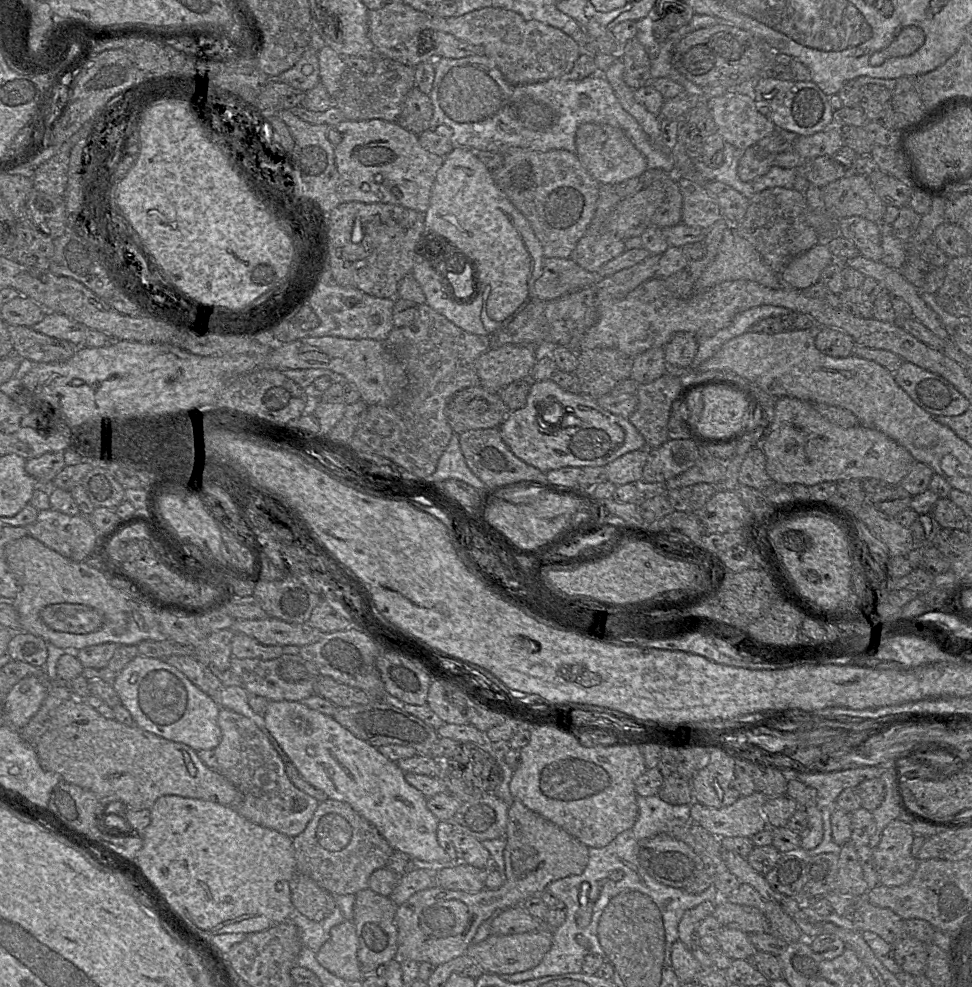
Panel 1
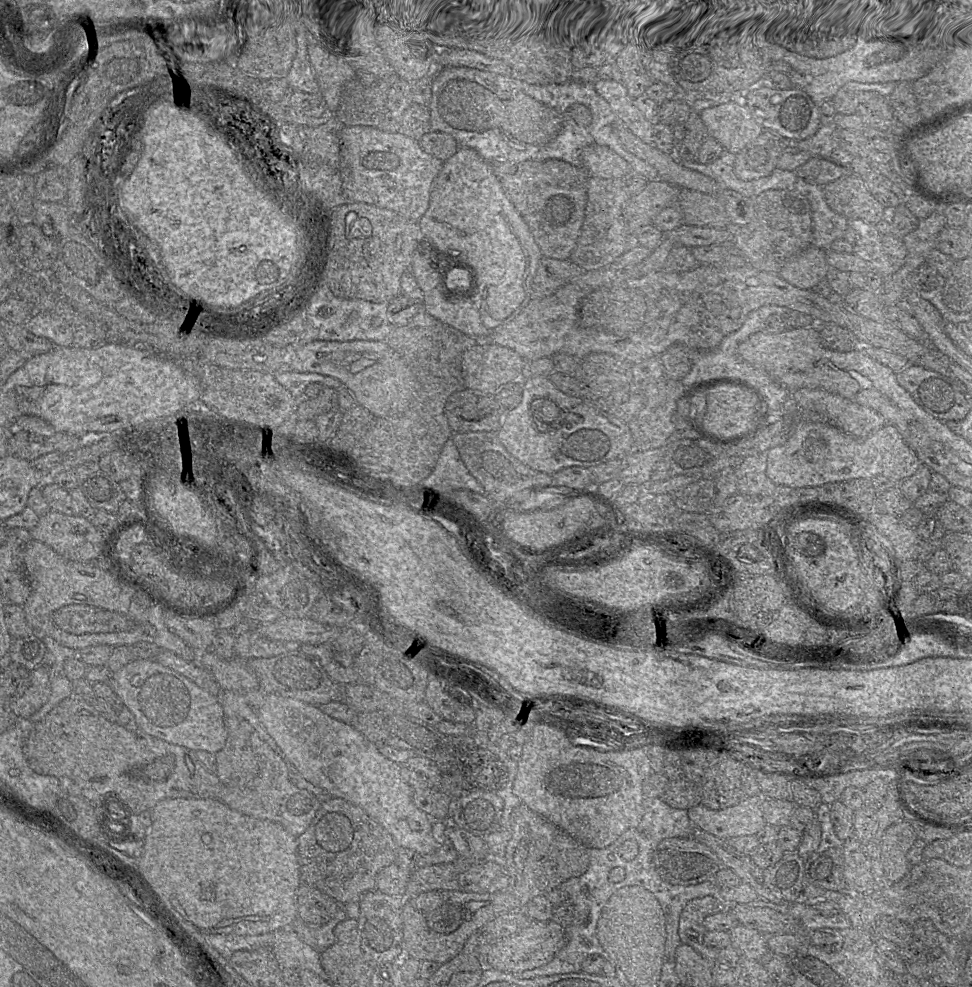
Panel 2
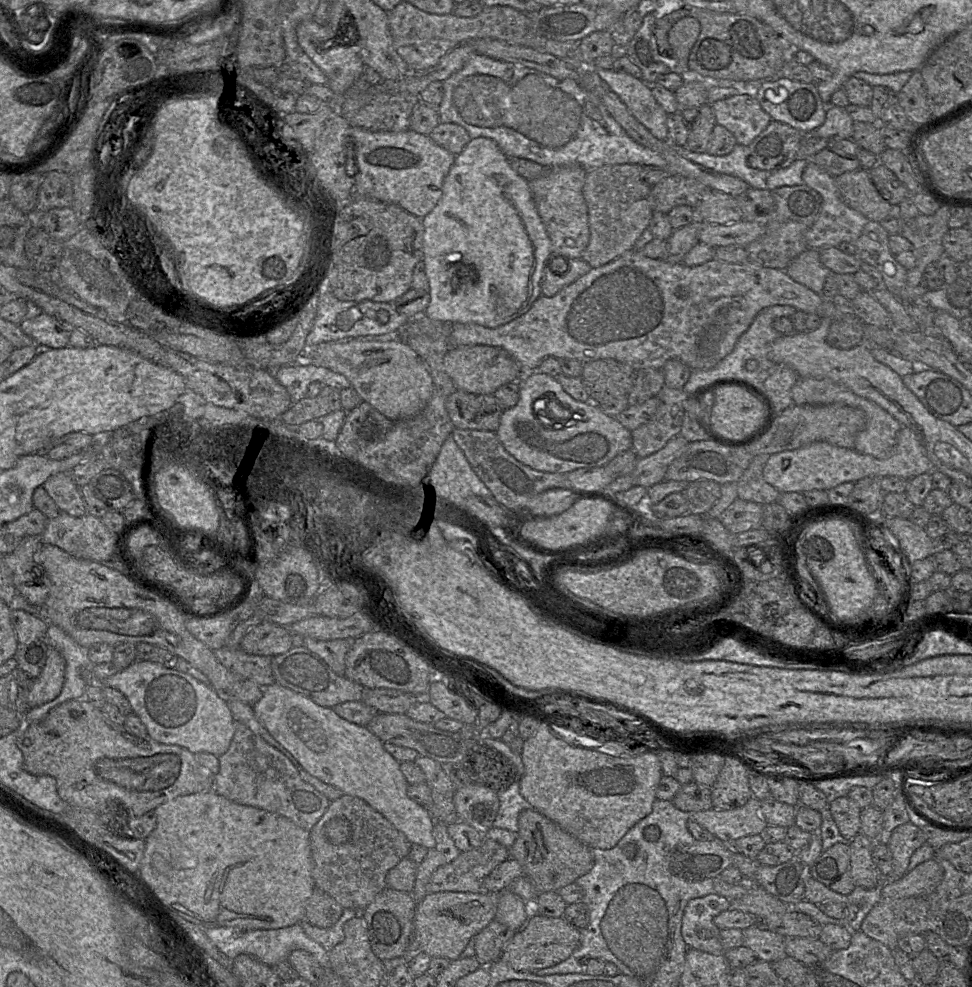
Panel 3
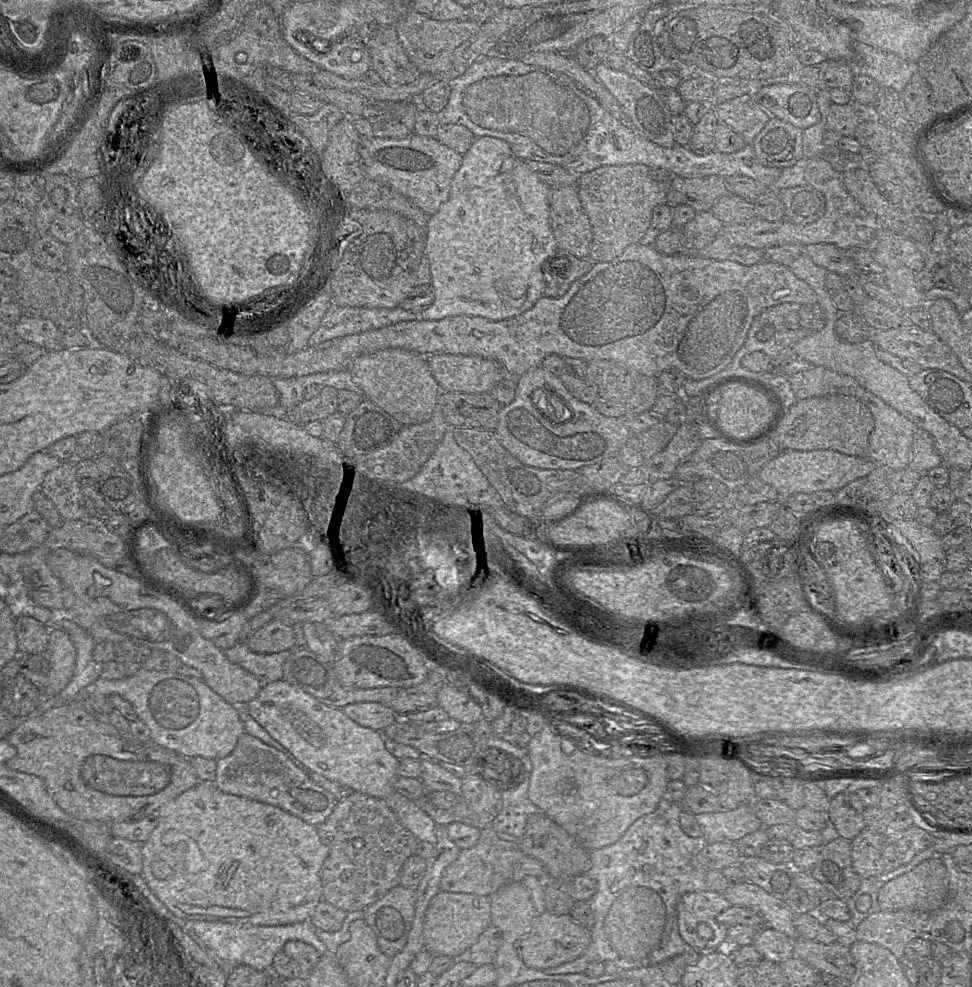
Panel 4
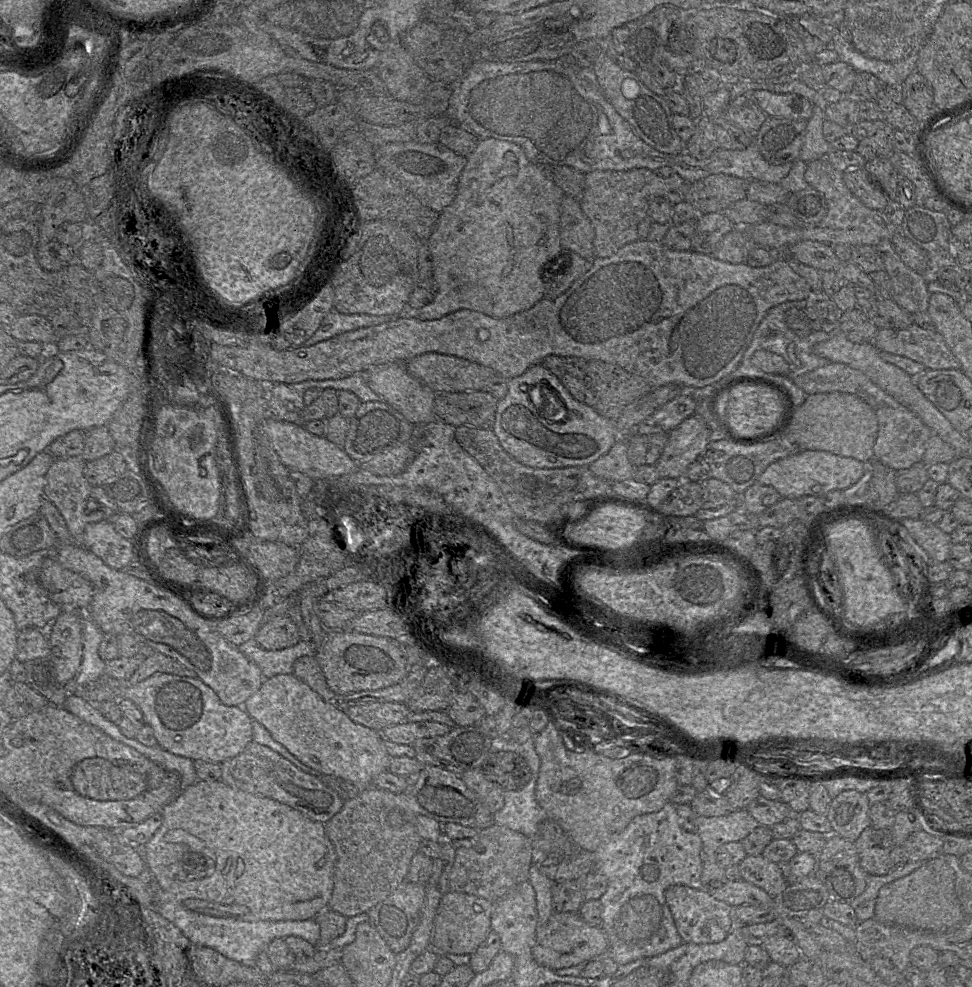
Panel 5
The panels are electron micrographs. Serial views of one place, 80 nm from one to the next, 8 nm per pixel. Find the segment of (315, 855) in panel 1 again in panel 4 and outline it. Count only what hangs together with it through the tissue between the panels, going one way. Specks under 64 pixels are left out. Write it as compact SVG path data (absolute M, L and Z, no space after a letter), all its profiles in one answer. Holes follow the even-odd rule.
M353 792L338 801L330 816L317 826L321 841L329 848L320 878L323 899L345 912L364 911L368 906L381 899L389 890L400 885L400 871L405 861L416 854L418 839L398 820L395 813L380 798L361 792Z

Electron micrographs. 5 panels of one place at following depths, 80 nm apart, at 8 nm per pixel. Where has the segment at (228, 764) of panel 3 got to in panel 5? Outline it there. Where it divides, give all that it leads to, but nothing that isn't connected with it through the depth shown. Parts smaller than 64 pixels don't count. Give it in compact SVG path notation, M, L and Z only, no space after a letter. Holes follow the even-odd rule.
M251 741L240 754L218 764L222 768L221 781L227 785L286 804L313 821L328 822L345 802L320 778L305 773L279 753L255 741Z

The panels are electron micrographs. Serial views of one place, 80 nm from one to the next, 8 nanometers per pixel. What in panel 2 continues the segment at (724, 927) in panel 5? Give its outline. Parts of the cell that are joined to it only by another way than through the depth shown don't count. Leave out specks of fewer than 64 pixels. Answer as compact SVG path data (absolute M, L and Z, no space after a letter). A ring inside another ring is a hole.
M705 896L689 901L679 919L678 935L681 943L692 947L707 960L716 962L720 949L705 945L703 936L707 931L703 921L709 915L725 911L727 906L728 903L720 901L715 896Z

